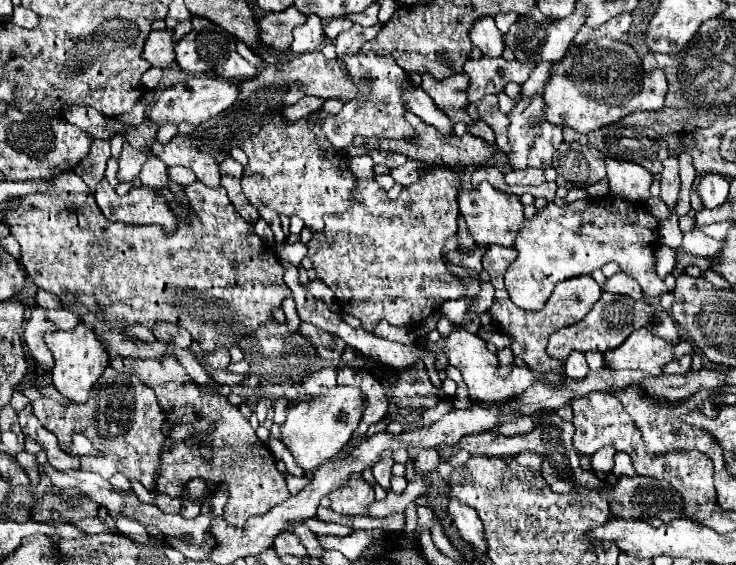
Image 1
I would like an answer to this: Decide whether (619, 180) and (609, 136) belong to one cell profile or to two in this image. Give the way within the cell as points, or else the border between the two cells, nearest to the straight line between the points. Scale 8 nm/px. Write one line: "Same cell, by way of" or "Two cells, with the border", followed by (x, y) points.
Two cells, with the border (605, 158), (631, 161), (647, 169), (653, 176)

